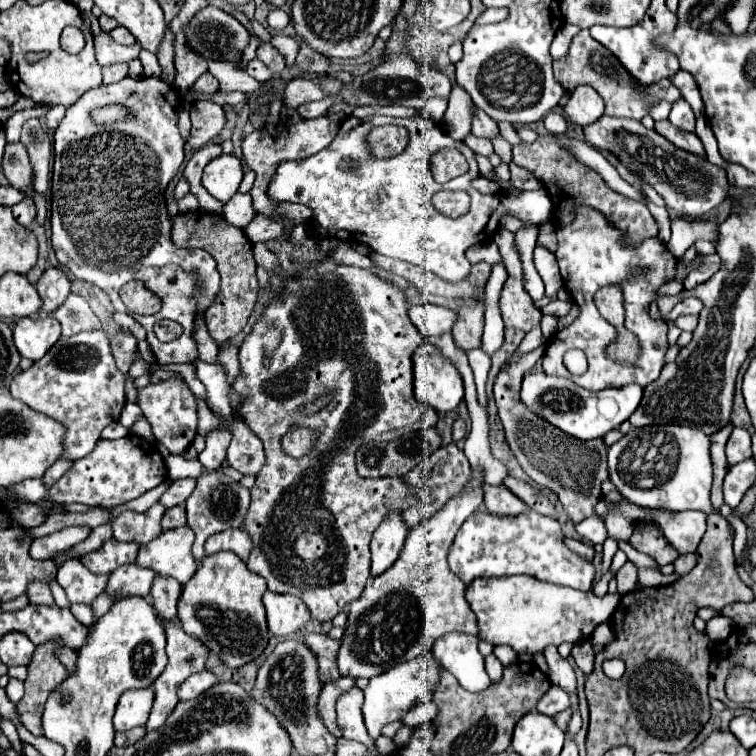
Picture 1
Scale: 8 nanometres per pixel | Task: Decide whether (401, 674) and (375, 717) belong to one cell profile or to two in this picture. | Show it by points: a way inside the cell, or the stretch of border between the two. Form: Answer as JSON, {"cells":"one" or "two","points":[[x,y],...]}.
{"cells":"one","points":[[380,699]]}

